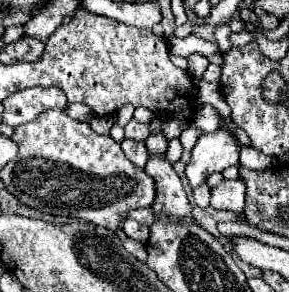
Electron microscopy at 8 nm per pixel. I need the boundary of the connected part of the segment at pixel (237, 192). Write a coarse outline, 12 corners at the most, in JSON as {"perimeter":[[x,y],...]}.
{"perimeter":[[221,181],[211,189],[211,207],[241,213],[245,185]]}

